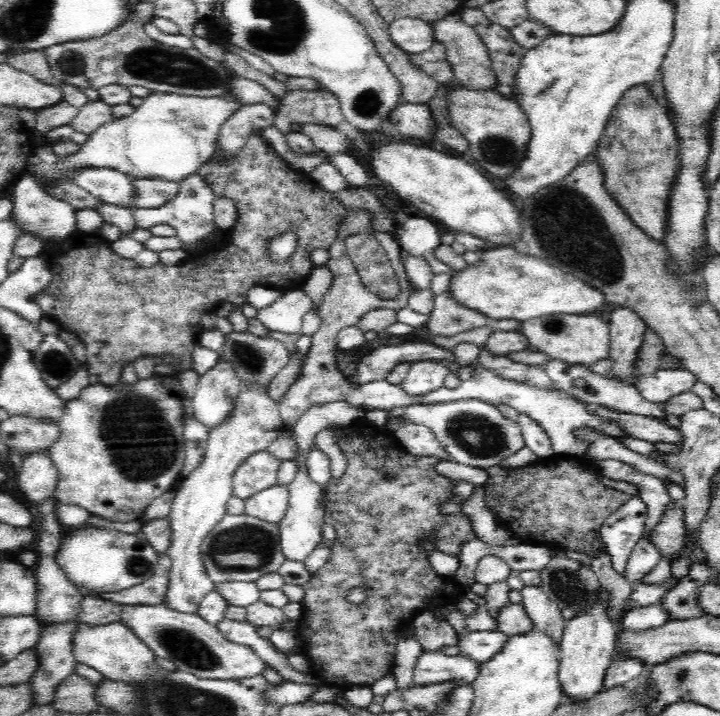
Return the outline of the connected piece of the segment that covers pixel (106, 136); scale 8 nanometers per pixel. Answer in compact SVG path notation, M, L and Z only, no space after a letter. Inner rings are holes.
M152 91L143 98L143 103L137 106L130 116L114 118L90 134L88 140L75 155L60 159L54 153L53 148L48 148L46 144L35 145L31 154L27 156L27 170L43 188L48 184L62 182L62 180L72 182L74 172L82 168L113 168L132 178L159 178L179 184L194 172L198 173L204 164L210 162L217 146L221 127L228 117L243 106L244 104L234 100L228 93L224 96L202 98Z

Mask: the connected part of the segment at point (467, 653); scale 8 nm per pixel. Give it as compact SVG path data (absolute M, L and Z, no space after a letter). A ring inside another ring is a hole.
M476 630L459 639L456 654L479 663L485 663L494 658L508 642L508 635L497 630Z

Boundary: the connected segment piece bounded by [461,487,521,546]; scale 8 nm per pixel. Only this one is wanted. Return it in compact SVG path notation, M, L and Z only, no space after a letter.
M475 487L473 494L465 500L461 508L463 515L468 516L477 539L493 546L520 544L521 542L512 536L509 530L496 523L494 514L486 508L484 492L485 488Z

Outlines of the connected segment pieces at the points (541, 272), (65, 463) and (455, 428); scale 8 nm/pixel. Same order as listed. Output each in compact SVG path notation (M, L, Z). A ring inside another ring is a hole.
M495 246L480 252L480 259L473 265L468 265L465 270L458 271L451 278L447 291L454 300L462 303L466 308L477 310L488 318L504 320L525 321L539 316L560 313L590 313L606 304L604 295L593 286L548 264L538 256L532 256L517 246Z
M177 374L156 375L147 379L138 379L134 384L126 384L120 381L115 385L91 384L81 390L79 396L66 402L63 415L58 423L61 430L58 440L49 448L49 455L59 471L59 480L55 490L55 498L63 504L75 505L84 508L90 515L102 516L108 520L117 522L138 521L144 517L146 508L162 494L171 491L181 480L182 466L185 462L186 449L184 448L184 407L182 400L186 398Z
M477 398L456 399L436 404L394 406L388 410L384 426L390 434L393 432L391 422L398 417L431 428L438 442L449 454L450 461L474 468L489 469L525 447L520 423L504 417L495 404Z

